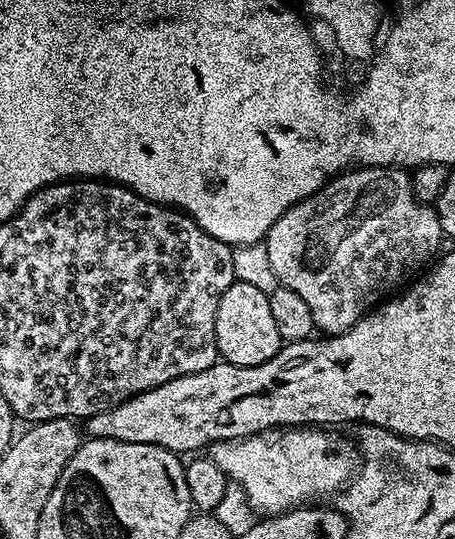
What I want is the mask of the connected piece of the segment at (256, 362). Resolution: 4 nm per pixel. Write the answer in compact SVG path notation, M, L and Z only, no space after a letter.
M235 279L234 284L228 286L228 290L224 290L220 306L216 310L216 346L219 357L225 363L236 366L260 366L260 362L268 362L268 358L277 354L282 349L283 343L280 330L276 330L276 322L272 318L269 295L246 281Z

